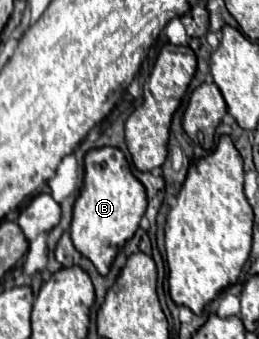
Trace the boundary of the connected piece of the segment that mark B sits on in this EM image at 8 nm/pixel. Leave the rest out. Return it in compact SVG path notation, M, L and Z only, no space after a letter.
M115 147L87 151L83 165L85 177L81 193L73 205L71 239L75 249L85 255L101 275L107 275L117 251L125 245L127 239L133 237L139 227L147 207L145 187L135 179L123 153Z

